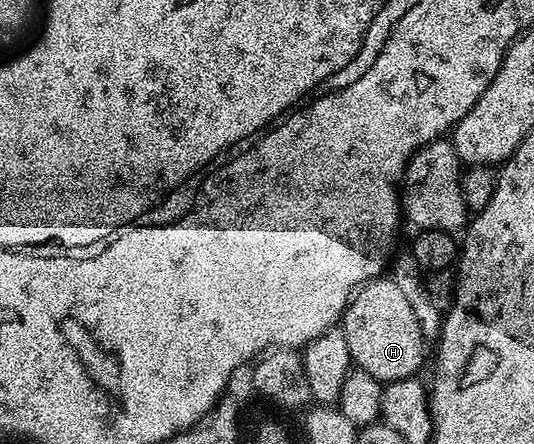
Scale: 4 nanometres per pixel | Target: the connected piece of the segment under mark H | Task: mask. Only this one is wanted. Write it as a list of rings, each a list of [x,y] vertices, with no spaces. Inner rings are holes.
[[[391,278],[368,281],[348,302],[342,317],[346,346],[350,346],[352,363],[357,369],[381,382],[410,378],[424,364],[426,334],[410,310],[410,301],[394,286]]]

